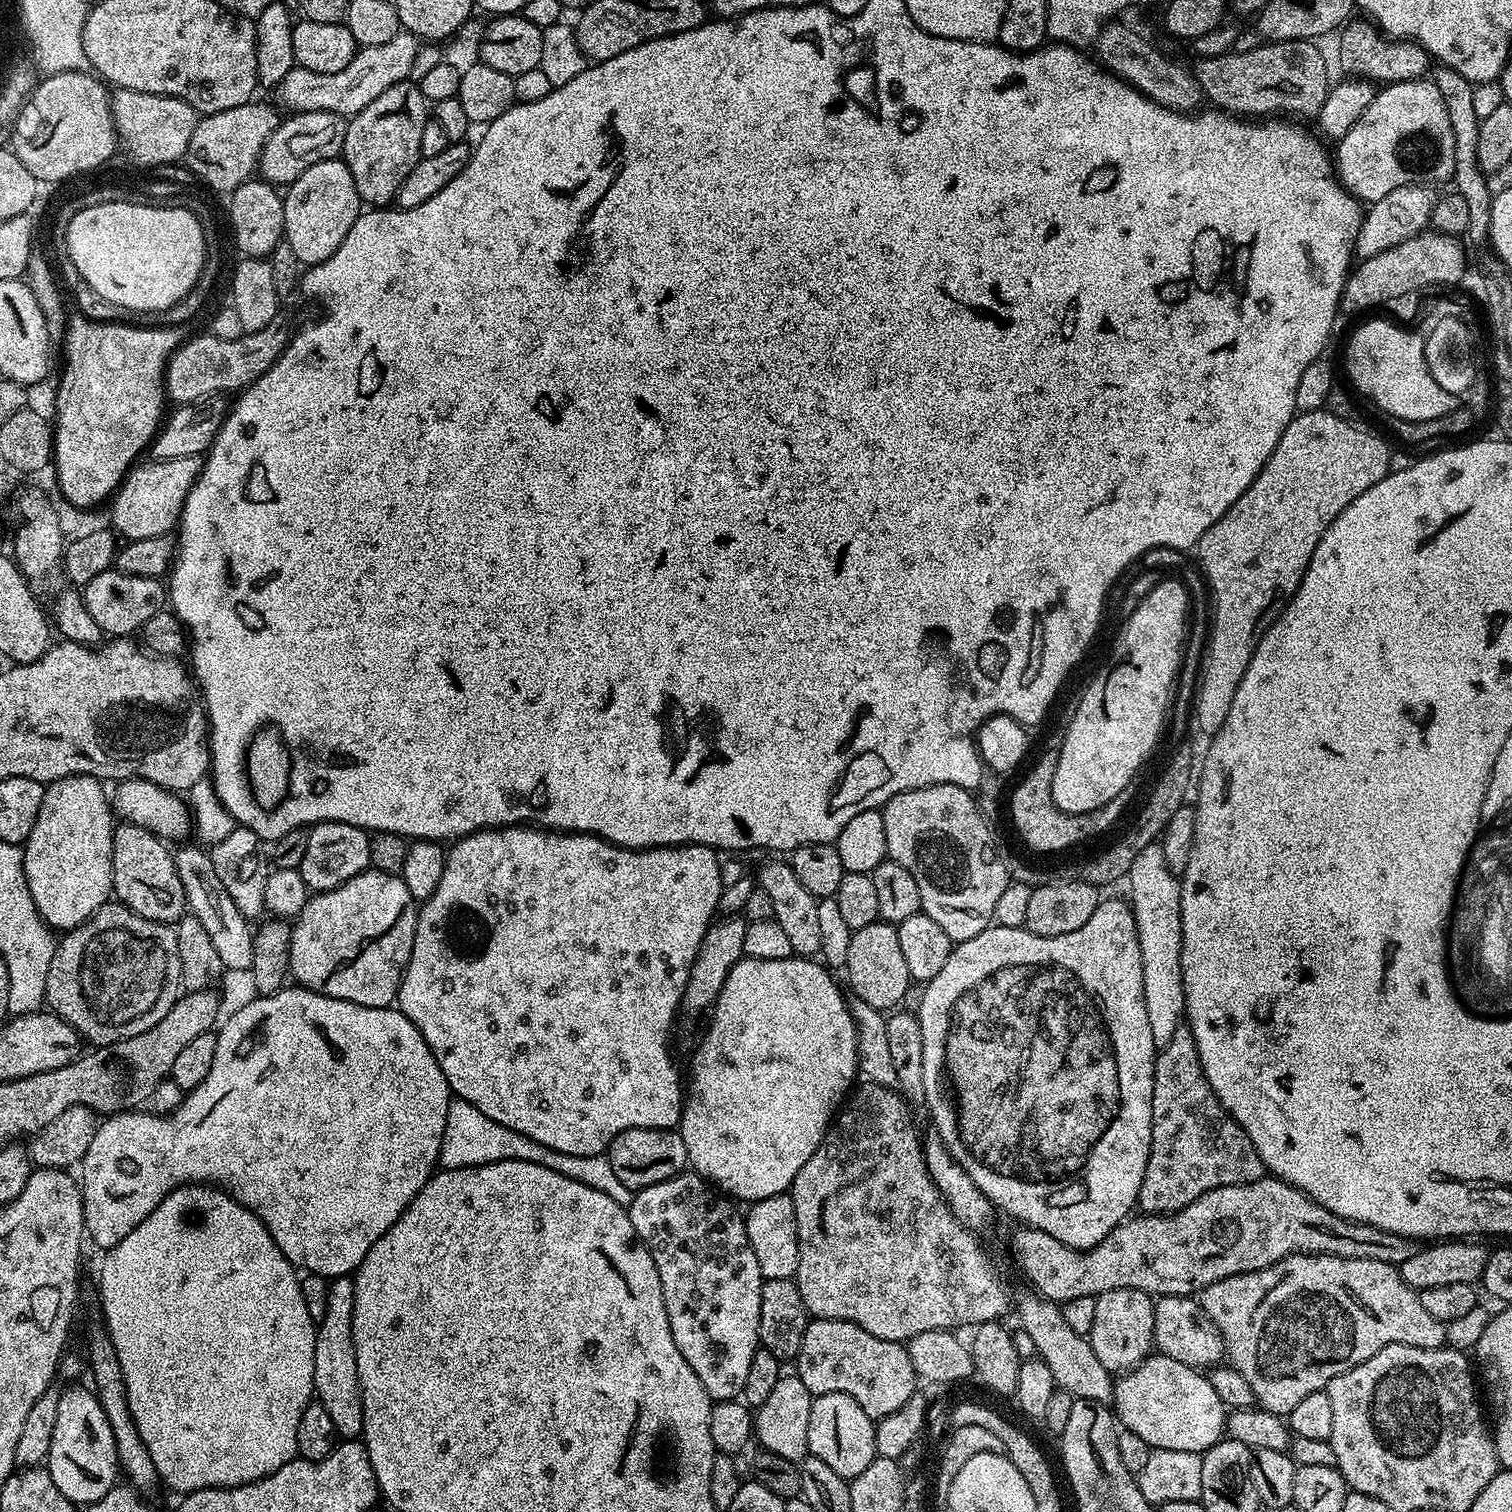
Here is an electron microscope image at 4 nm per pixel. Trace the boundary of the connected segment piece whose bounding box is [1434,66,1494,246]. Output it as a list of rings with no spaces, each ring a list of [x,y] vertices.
[[[1437,67],[1434,83],[1438,94],[1442,96],[1444,113],[1450,118],[1450,130],[1454,132],[1454,181],[1455,191],[1466,198],[1469,224],[1466,239],[1472,244],[1488,244],[1488,231],[1490,230],[1490,206],[1492,205],[1493,189],[1488,189],[1486,174],[1478,166],[1478,130],[1480,120],[1474,114],[1473,85],[1462,78],[1460,74],[1449,68]]]

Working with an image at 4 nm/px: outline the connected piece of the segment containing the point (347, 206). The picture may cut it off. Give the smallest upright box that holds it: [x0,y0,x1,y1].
[284,159,362,265]

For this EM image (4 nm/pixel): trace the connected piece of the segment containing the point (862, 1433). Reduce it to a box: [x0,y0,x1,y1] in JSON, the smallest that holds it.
[806,1394,876,1481]

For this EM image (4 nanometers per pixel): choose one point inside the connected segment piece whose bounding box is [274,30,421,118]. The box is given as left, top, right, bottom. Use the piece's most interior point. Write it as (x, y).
(374, 69)

